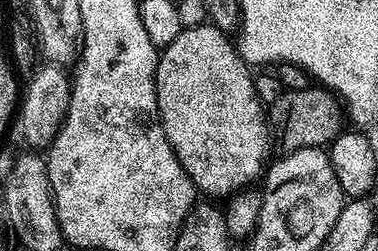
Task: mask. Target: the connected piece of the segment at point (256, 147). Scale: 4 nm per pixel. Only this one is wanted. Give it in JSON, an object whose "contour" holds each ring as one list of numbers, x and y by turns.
{"contour":[[209,21,196,27,184,27,181,33,177,33,176,39,159,51,155,92,165,137,196,192,203,194,204,191,207,197,230,197,244,188,250,188,255,183,254,179,258,180,264,174,268,162,267,150,273,147,269,119,265,114,265,105,257,97,252,68,239,55,238,46,228,32]]}

